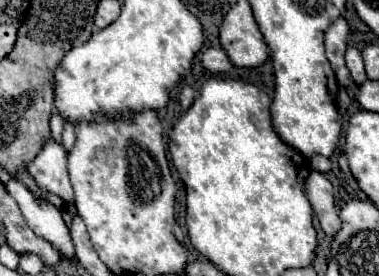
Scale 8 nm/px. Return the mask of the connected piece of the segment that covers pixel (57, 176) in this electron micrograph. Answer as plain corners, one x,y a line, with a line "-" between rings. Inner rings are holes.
53,138
43,144
43,150
25,166
37,188
59,196
63,202
73,202
73,186
67,174
67,154

